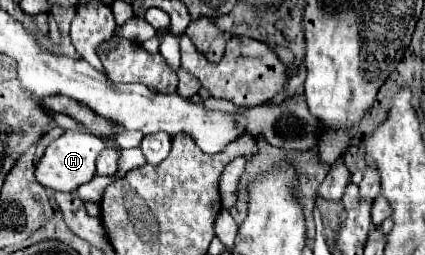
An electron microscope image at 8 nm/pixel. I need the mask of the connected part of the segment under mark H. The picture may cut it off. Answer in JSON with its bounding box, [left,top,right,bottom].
[35,131,109,193]

